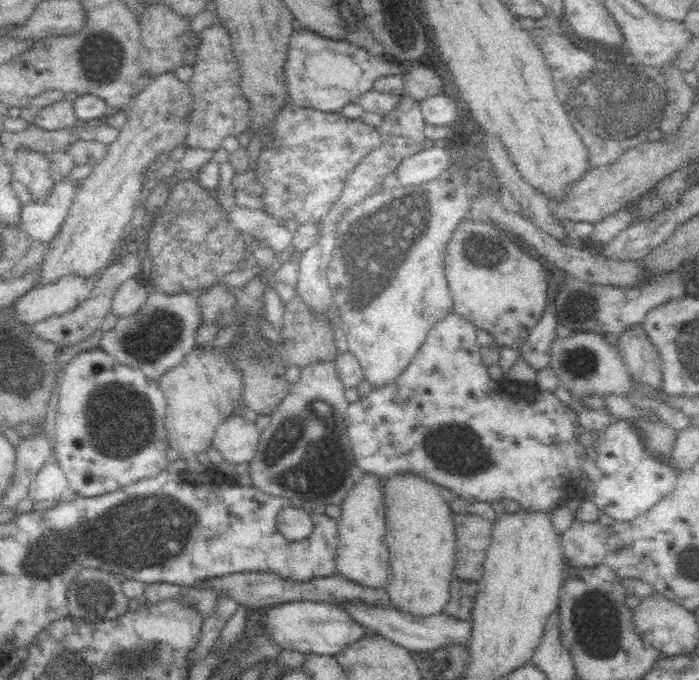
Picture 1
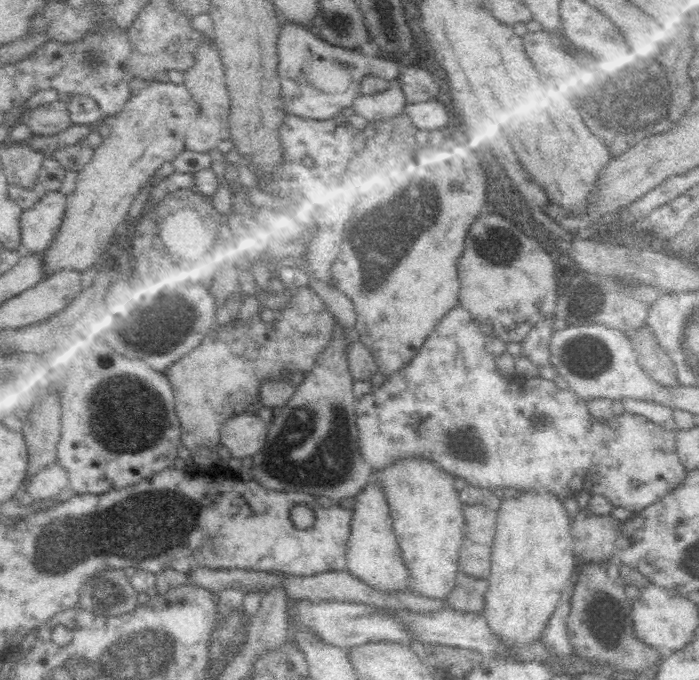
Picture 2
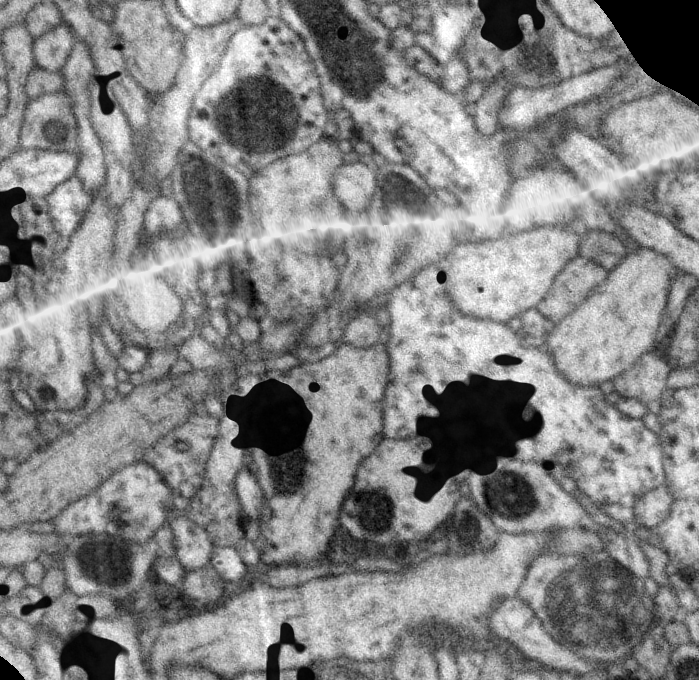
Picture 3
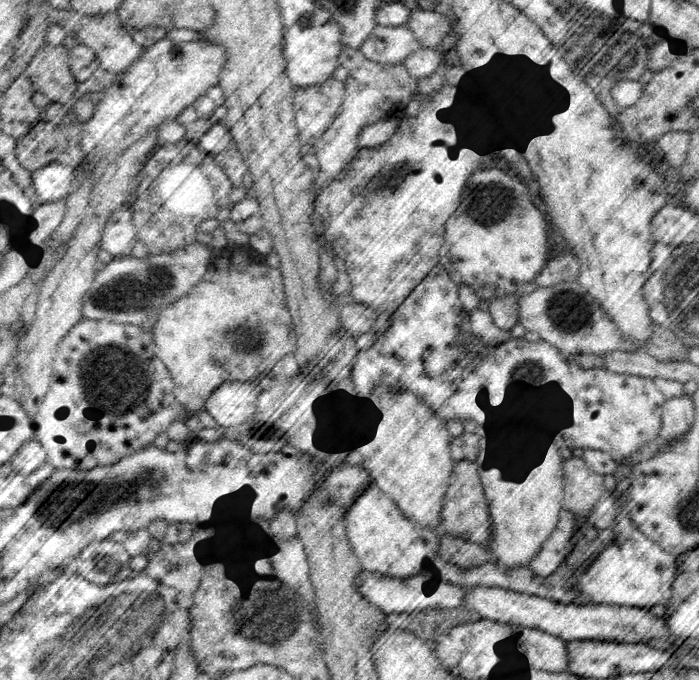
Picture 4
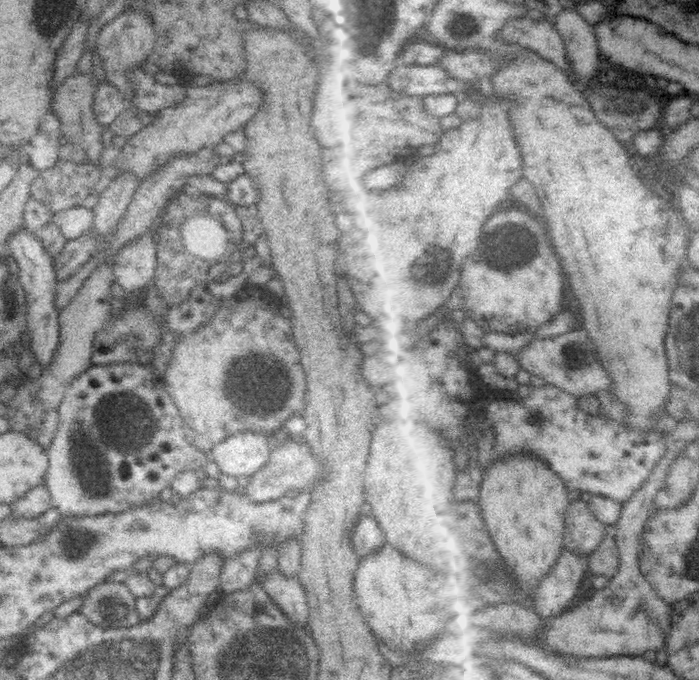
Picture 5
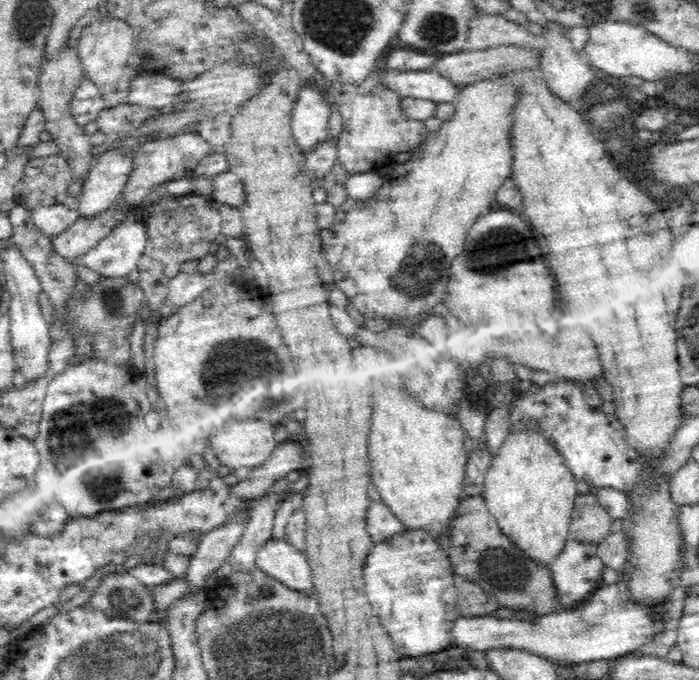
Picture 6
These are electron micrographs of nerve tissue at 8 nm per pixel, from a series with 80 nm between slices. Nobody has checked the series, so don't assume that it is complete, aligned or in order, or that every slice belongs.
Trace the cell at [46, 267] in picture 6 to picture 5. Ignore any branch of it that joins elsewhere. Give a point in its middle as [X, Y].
[41, 222]

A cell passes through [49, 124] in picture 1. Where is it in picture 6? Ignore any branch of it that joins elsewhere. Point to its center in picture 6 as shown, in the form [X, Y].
[60, 75]

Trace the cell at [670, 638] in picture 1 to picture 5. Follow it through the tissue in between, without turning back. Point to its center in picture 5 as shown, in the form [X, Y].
[628, 618]

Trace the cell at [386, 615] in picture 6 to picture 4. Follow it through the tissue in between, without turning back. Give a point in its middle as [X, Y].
[385, 543]

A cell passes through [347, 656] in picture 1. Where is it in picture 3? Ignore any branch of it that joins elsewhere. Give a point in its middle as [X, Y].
[658, 128]

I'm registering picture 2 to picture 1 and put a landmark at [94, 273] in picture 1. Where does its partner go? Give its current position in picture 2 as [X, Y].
[86, 278]

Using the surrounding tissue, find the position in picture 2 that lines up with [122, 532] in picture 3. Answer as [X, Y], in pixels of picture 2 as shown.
[331, 57]

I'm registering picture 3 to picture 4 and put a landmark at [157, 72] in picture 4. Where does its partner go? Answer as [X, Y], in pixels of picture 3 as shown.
[48, 368]

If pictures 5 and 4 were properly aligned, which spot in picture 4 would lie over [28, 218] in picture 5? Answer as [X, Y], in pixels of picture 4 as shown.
[9, 179]

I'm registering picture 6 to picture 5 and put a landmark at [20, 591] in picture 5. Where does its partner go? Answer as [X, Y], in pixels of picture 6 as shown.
[27, 584]

